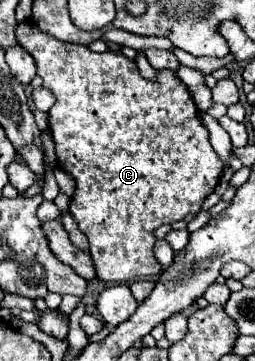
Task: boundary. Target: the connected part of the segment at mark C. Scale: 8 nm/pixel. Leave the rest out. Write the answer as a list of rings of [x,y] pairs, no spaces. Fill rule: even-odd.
[[[24,21],[16,25],[16,39],[18,43],[34,57],[34,63],[38,67],[38,75],[44,79],[44,87],[50,89],[56,97],[56,103],[52,105],[52,109],[48,111],[48,123],[50,123],[50,133],[54,137],[54,151],[56,151],[56,165],[74,177],[76,181],[76,193],[70,197],[70,213],[74,217],[74,221],[78,223],[80,231],[88,237],[90,241],[90,255],[96,267],[96,277],[102,281],[110,281],[110,283],[134,283],[140,277],[154,277],[162,273],[162,265],[158,265],[152,247],[156,243],[156,235],[154,231],[168,223],[176,223],[182,221],[186,215],[190,213],[198,213],[202,209],[204,199],[214,191],[214,187],[220,183],[220,175],[222,175],[222,161],[216,155],[216,151],[210,145],[210,135],[208,129],[202,125],[202,119],[198,115],[198,107],[194,103],[194,99],[190,97],[188,87],[176,77],[176,73],[172,71],[158,71],[158,79],[156,81],[146,81],[140,77],[138,67],[132,59],[124,57],[122,53],[94,53],[90,51],[88,45],[78,45],[78,43],[68,43],[68,41],[60,41],[54,39],[46,33],[42,33],[34,23]]]

